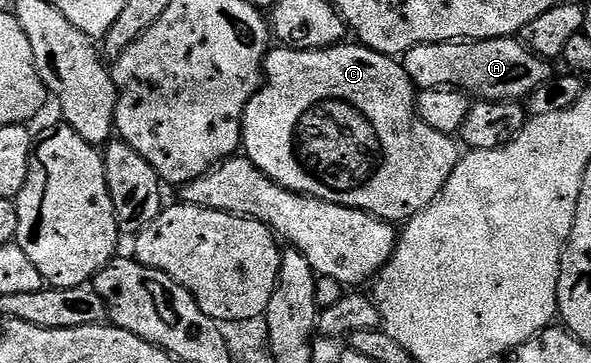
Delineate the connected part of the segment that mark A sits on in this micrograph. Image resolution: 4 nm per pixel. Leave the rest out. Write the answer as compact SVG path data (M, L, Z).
M515 36L480 42L427 42L423 46L411 47L402 55L401 61L409 80L413 80L419 90L454 88L484 102L526 99L553 74L547 67L550 65Z

